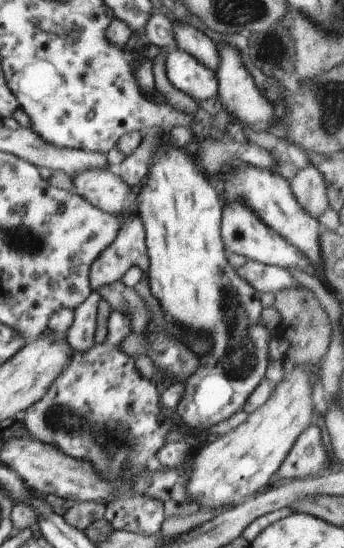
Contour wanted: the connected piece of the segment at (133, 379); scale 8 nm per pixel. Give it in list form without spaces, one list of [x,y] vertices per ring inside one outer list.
[[[111,311],[110,316],[107,320],[107,335],[101,343],[95,343],[95,345],[85,353],[83,351],[78,352],[73,350],[73,355],[70,364],[60,373],[60,376],[56,377],[56,380],[51,384],[49,391],[37,402],[34,403],[30,408],[24,411],[23,423],[27,428],[27,431],[31,434],[32,438],[38,439],[43,443],[55,446],[58,450],[64,452],[68,456],[77,459],[88,459],[93,462],[95,469],[101,474],[101,477],[108,478],[122,477],[127,479],[137,475],[140,471],[148,469],[150,466],[155,464],[154,456],[155,452],[164,444],[165,435],[171,431],[172,418],[166,416],[160,408],[161,394],[158,393],[156,383],[146,379],[134,365],[134,359],[128,356],[122,349],[122,341],[132,332],[131,330],[132,317],[123,313],[122,311]]]

